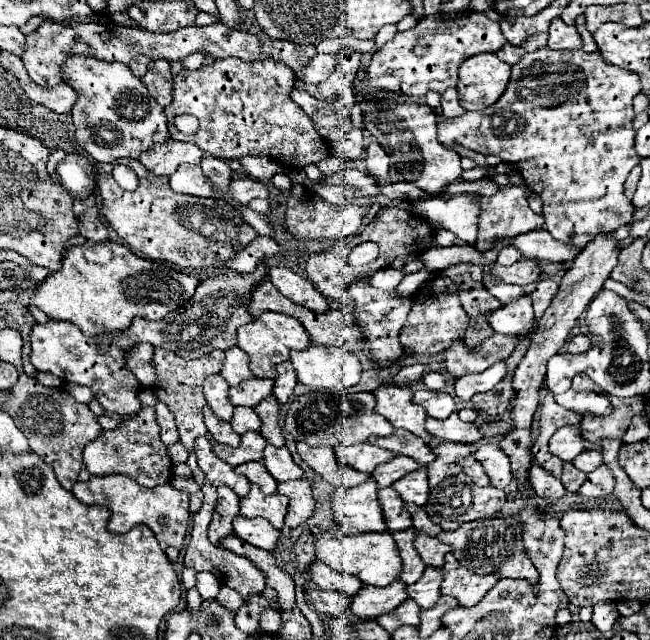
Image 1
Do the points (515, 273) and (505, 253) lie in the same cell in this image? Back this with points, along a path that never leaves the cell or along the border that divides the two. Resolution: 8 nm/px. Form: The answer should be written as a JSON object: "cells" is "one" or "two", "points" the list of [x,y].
{"cells":"two","points":[[496,263],[501,265],[515,264],[516,262],[518,262],[518,260],[523,259],[523,257]]}

